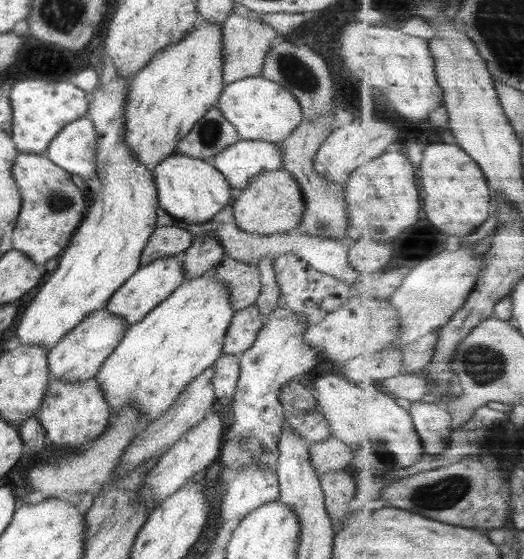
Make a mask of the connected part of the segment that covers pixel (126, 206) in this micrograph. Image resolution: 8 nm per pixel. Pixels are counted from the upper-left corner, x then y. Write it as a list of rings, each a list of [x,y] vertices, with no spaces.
[[[118,76],[111,83],[95,88],[89,94],[87,117],[93,122],[98,132],[96,151],[96,175],[101,181],[101,188],[93,197],[93,204],[86,209],[85,216],[71,237],[71,244],[64,248],[59,265],[53,275],[39,288],[19,320],[16,336],[20,344],[53,348],[68,332],[71,332],[86,316],[104,308],[111,295],[125,284],[125,281],[141,266],[142,250],[157,227],[159,217],[158,190],[151,180],[151,172],[143,167],[125,140],[124,106],[129,92],[129,78]]]

